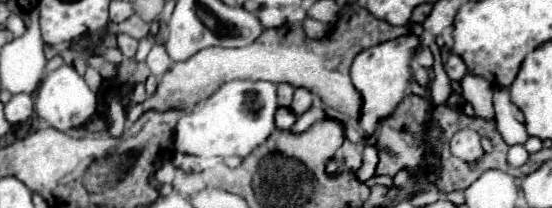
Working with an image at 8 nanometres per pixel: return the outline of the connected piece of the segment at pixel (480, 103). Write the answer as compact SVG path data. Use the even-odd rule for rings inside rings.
M466 73L460 81L462 85L462 95L468 103L472 103L474 111L478 117L484 117L484 119L494 119L494 109L492 109L492 91L494 87L484 81L482 77L476 77L476 75L470 75Z

